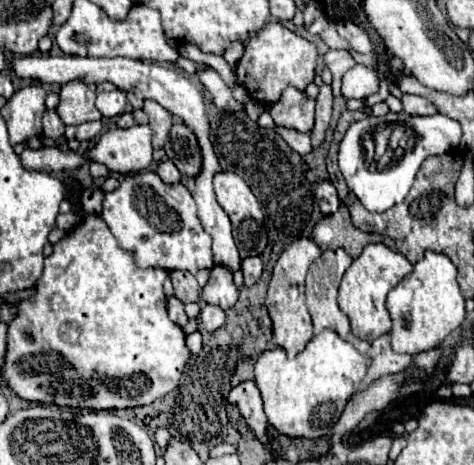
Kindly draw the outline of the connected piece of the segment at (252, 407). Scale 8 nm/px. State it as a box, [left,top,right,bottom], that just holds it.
[228,382,266,444]

